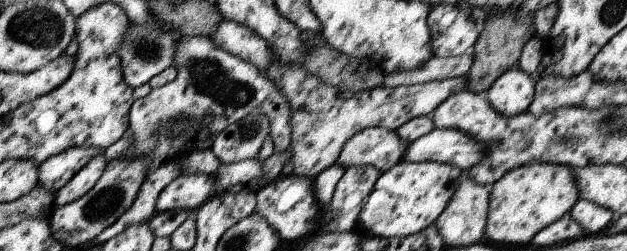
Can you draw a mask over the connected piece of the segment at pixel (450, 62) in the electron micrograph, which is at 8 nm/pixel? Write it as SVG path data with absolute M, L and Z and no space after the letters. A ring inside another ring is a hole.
M471 51L444 58L433 55L420 68L385 75L382 85L394 88L465 76L471 69L473 60Z

